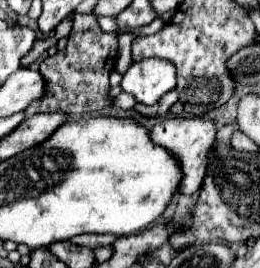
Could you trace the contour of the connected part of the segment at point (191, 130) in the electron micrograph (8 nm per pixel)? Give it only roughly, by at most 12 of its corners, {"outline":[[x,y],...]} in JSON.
{"outline":[[159,121],[151,141],[181,165],[181,195],[201,189],[215,123]]}

